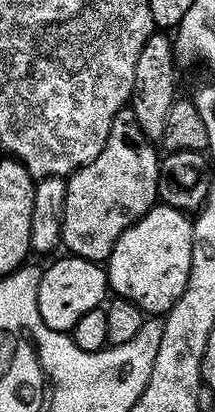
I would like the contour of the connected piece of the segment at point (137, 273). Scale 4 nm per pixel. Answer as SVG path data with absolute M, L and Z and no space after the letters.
M166 204L152 206L144 218L134 222L117 240L105 263L108 287L116 295L126 295L148 315L162 315L181 296L189 280L192 225L192 219L182 210Z

